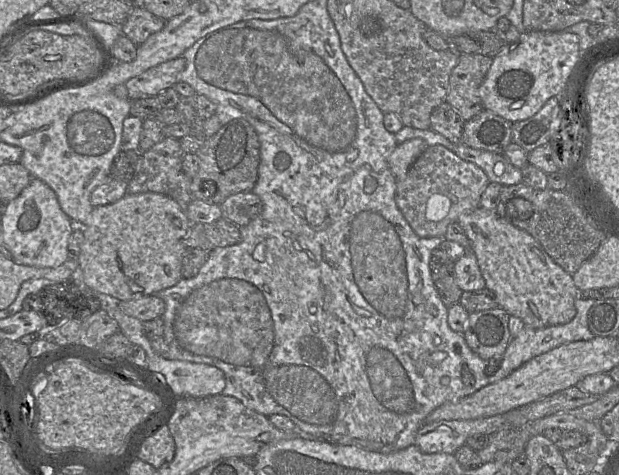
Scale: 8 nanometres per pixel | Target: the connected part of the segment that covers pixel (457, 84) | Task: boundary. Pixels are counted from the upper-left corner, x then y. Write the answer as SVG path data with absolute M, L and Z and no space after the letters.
M459 54L459 61L451 72L449 91L445 101L469 121L484 107L479 88L492 65L493 57L481 54Z

